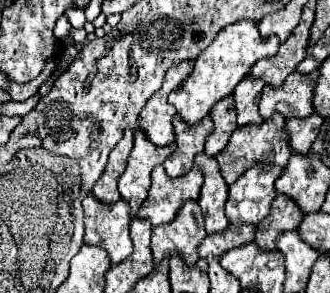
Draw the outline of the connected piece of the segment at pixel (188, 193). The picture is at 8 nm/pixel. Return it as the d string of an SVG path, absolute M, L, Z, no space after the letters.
M156 167L152 171L152 187L148 191L148 199L138 209L140 219L148 219L152 225L164 225L174 221L182 205L190 199L198 199L202 187L202 173L198 167L188 171L184 177L168 177L164 167Z

